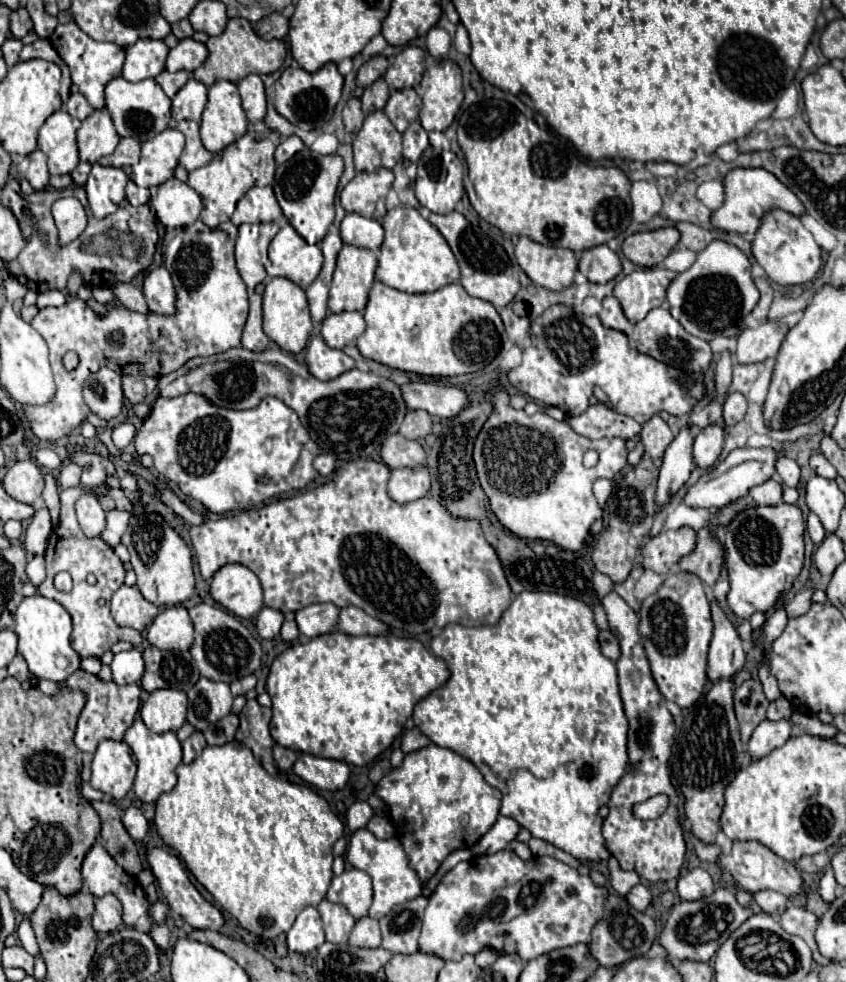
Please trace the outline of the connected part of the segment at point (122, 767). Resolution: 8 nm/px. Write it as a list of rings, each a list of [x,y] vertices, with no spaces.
[[[103,740],[93,756],[91,786],[119,800],[131,790],[135,772],[137,764],[131,748],[119,740]]]

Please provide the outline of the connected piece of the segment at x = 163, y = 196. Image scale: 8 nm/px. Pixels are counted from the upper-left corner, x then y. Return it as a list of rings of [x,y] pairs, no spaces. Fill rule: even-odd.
[[[177,178],[163,182],[149,204],[155,208],[159,222],[167,228],[193,224],[203,208],[201,196]]]

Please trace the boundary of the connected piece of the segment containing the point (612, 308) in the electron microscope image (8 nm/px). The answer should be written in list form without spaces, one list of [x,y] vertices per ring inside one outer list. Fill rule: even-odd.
[[[607,296],[607,298],[603,300],[603,310],[601,310],[599,318],[601,318],[603,326],[615,328],[615,330],[625,332],[625,334],[631,334],[633,328],[635,328],[635,326],[625,318],[623,308],[621,308],[621,304],[619,304],[619,300],[617,300],[615,296]]]

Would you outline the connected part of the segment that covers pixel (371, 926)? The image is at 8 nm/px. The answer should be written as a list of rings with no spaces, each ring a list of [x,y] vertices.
[[[369,916],[359,918],[353,926],[353,930],[351,930],[349,944],[359,946],[359,948],[377,948],[377,946],[381,946],[379,922],[369,918]]]

